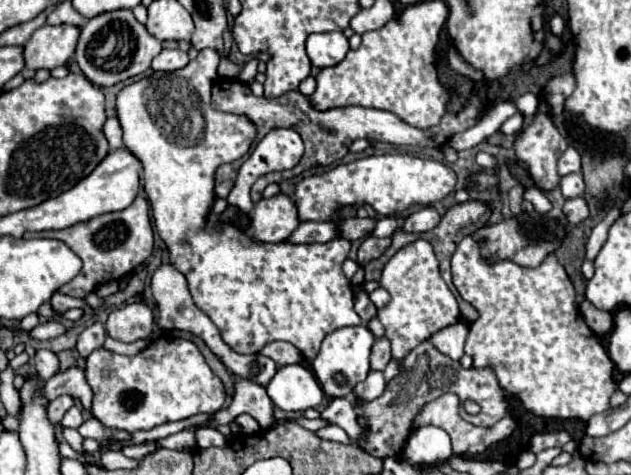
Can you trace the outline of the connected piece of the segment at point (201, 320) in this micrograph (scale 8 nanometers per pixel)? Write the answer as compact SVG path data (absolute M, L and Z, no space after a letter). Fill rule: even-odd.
M161 264L161 266L155 270L155 274L153 274L153 278L151 278L151 290L153 290L153 298L155 298L157 308L159 308L159 320L157 320L157 326L159 326L159 328L187 330L187 332L199 336L199 338L211 348L211 352L227 366L227 370L229 370L233 376L249 376L249 366L251 366L253 360L257 360L257 362L263 366L263 370L261 370L259 376L255 376L255 378L251 378L251 380L257 380L257 384L261 384L261 386L267 386L267 384L269 384L269 380L273 378L273 372L277 372L273 360L269 360L269 358L265 358L265 356L261 356L261 354L249 354L249 356L247 356L247 354L239 354L239 352L235 352L231 346L227 346L227 344L221 340L221 334L219 334L217 326L215 326L215 324L209 320L209 316L205 316L205 312L201 312L201 310L195 306L195 302L191 300L189 288L187 288L187 284L185 284L185 274L177 272L177 268L173 268L173 264Z

